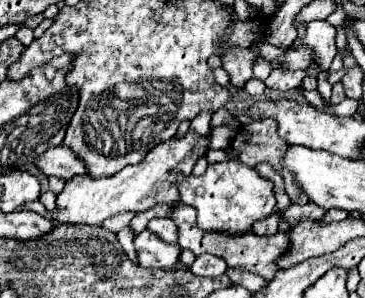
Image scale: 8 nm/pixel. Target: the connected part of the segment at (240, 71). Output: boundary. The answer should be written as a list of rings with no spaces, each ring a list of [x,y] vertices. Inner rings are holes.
[[[223,48],[223,68],[229,74],[231,86],[243,88],[253,78],[253,64],[259,54],[249,48]]]

